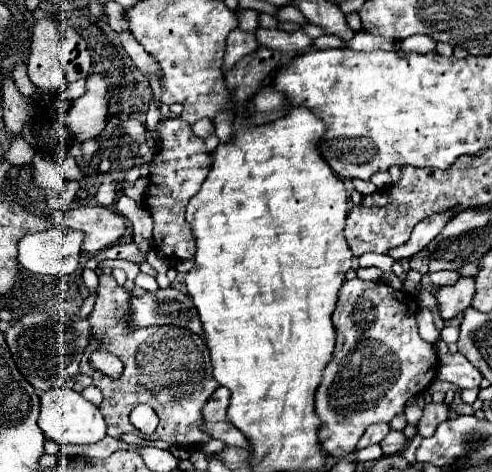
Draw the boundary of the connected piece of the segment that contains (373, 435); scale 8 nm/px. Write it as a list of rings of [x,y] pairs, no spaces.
[[[377,423],[377,425],[371,425],[367,431],[365,431],[365,435],[361,437],[361,441],[359,441],[359,445],[357,445],[357,449],[365,449],[367,445],[373,445],[373,443],[379,443],[387,433],[389,433],[389,423]]]

